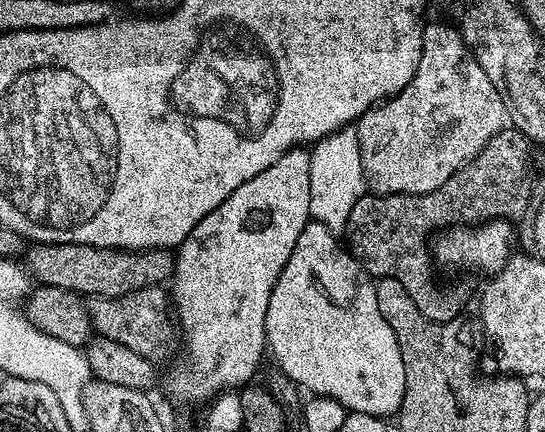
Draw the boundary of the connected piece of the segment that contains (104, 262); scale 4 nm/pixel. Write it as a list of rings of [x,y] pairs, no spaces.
[[[33,243],[26,252],[28,275],[40,286],[58,286],[81,298],[125,296],[146,286],[171,281],[176,257],[166,248],[99,248],[89,244]]]

